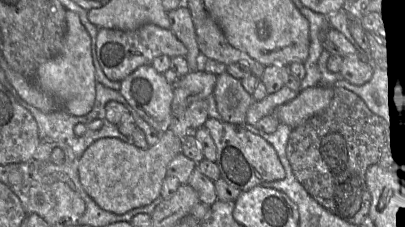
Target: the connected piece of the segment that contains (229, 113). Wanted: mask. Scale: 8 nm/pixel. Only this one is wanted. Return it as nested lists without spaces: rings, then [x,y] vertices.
[[[227,72],[218,75],[213,96],[223,122],[233,125],[246,123],[246,115],[254,99],[239,79]]]

